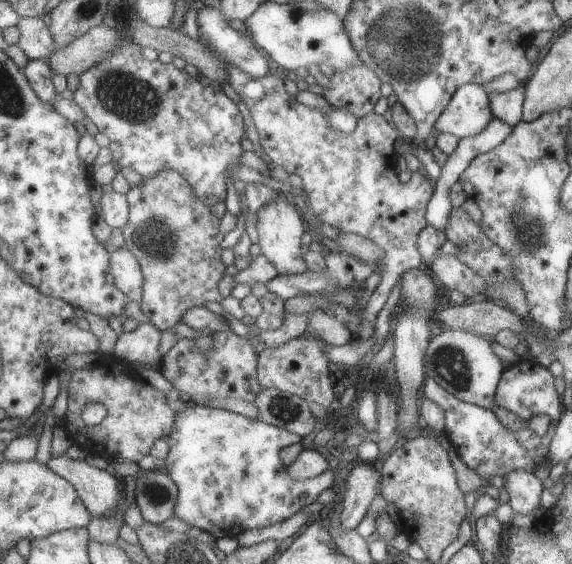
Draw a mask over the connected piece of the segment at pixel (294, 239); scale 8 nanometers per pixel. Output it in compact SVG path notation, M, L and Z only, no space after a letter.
M277 193L272 202L268 202L256 212L256 230L259 254L276 268L278 274L294 274L308 270L300 254L300 236L307 230L307 225L296 208L287 202L283 193Z

